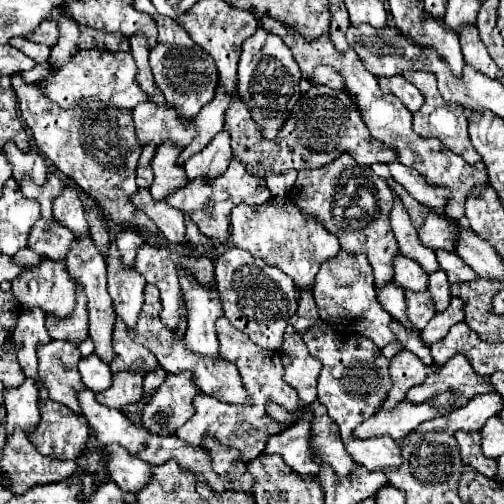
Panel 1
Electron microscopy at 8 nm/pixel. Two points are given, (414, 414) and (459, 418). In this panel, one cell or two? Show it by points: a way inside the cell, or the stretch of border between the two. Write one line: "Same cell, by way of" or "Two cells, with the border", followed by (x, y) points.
Two cells, with the border (411, 434), (411, 432), (415, 431), (422, 423), (435, 419), (436, 417), (445, 415), (447, 412)

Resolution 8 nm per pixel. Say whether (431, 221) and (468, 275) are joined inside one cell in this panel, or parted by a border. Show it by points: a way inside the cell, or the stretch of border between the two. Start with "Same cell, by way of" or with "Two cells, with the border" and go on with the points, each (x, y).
Two cells, with the border (435, 250), (446, 249), (446, 251), (453, 252)

